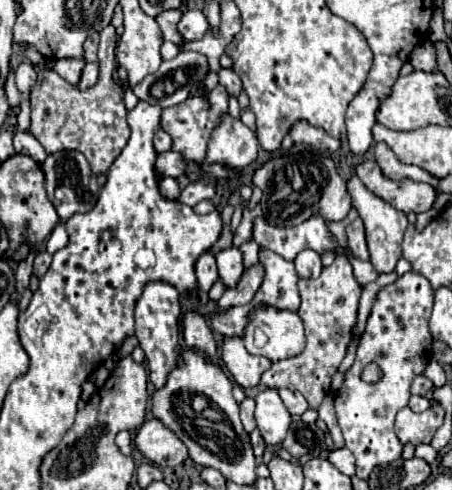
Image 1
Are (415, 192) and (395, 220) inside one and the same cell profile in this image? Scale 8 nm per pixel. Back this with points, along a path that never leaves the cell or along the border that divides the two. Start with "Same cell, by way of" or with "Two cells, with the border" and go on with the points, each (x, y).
Two cells, with the border (356, 174), (372, 193), (381, 197), (391, 207), (407, 214)

